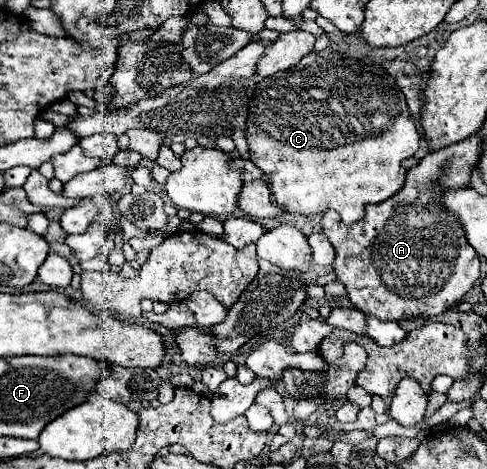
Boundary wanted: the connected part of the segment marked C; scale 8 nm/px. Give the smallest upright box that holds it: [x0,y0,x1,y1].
[245,49,421,225]

